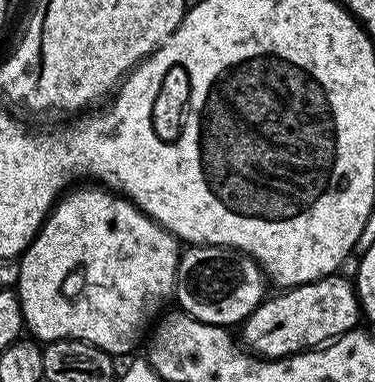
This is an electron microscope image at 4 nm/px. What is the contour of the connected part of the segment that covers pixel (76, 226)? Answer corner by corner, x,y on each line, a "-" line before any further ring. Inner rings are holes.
86,187
71,188
59,200
34,236
34,242
22,254
20,279
16,286
20,307
24,311
27,330
39,342
86,341
111,355
130,355
135,352
133,349
138,340
141,337
143,340
152,322
163,312
162,304
171,300
180,242
148,214
128,204
125,197
105,187
82,188

